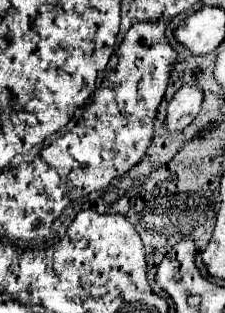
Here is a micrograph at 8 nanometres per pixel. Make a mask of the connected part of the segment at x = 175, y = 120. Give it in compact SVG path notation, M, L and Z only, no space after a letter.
M184 85L174 93L174 97L168 103L166 109L166 119L164 119L164 129L168 133L176 133L186 129L194 117L198 115L202 105L202 91L194 85Z

